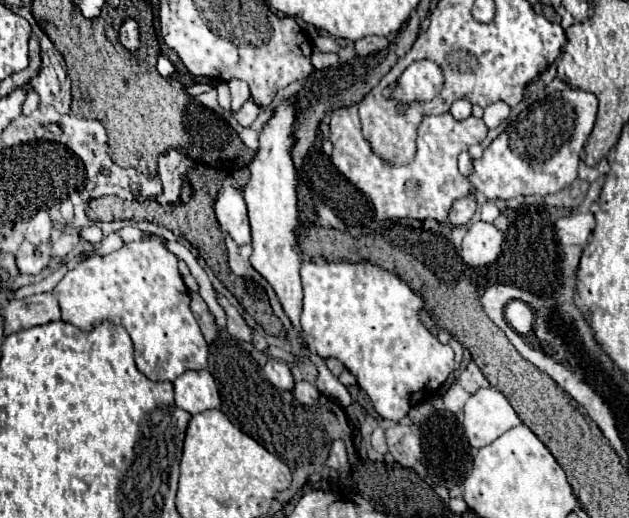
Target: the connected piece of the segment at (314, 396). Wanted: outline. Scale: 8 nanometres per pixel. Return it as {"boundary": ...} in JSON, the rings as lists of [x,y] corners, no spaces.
{"boundary":[[[298,381],[292,393],[302,405],[314,405],[314,403],[318,403],[318,397],[320,397],[320,391],[316,389],[316,385],[312,385],[308,381]]]}

